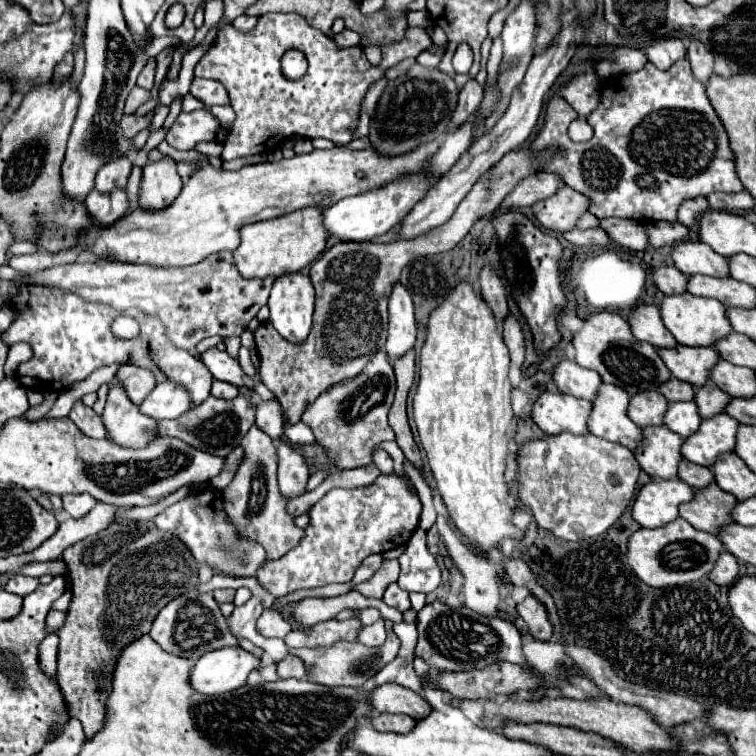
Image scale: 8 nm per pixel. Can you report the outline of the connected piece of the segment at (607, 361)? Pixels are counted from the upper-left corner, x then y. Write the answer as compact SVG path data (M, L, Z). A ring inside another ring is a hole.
M600 312L590 316L584 328L574 334L572 344L576 348L576 362L580 366L596 370L604 382L624 388L630 396L646 390L660 390L660 386L672 378L670 370L658 354L658 348L636 340L630 324L616 312Z

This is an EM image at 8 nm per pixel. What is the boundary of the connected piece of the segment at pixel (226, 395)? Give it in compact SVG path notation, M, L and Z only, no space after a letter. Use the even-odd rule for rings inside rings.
M214 380L214 384L212 384L212 396L216 396L216 398L230 400L230 398L236 398L238 394L240 394L240 390L234 384L218 382L218 380Z

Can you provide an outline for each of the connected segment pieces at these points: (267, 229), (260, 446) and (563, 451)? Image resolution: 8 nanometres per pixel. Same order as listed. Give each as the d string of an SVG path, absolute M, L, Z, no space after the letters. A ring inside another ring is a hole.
M304 208L292 214L286 214L282 218L258 222L258 224L246 224L240 230L240 246L232 252L234 264L240 270L244 278L266 278L266 276L278 276L290 270L302 270L310 262L322 254L326 248L328 234L320 226L322 210L316 208Z
M254 424L242 438L240 446L244 448L244 460L236 472L236 478L222 490L226 512L240 532L244 532L244 536L260 542L266 548L268 560L276 560L304 538L304 528L294 524L294 516L288 512L290 498L280 494L276 480L278 454L274 440Z
M562 432L560 436L548 436L544 440L528 442L516 452L516 462L520 466L518 480L524 506L532 510L540 528L550 530L562 540L586 540L606 532L632 502L640 476L640 464L636 462L634 452L630 452L622 444L600 440L594 434L576 436L570 432Z

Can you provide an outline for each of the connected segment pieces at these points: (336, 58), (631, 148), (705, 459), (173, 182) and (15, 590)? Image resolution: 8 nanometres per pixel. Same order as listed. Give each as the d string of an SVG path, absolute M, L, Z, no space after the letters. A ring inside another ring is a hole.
M264 14L258 18L256 28L252 32L240 32L240 30L224 30L212 50L198 62L194 74L198 78L212 78L224 84L224 88L230 94L232 108L242 108L234 110L236 112L236 122L230 128L230 136L224 142L224 152L222 160L234 160L234 158L244 158L252 154L262 154L270 152L282 140L290 136L308 136L312 138L328 138L334 144L346 146L356 138L356 126L360 120L360 108L362 100L376 80L384 78L386 70L406 58L416 58L420 52L428 50L432 46L432 40L424 28L408 28L408 36L404 38L402 44L396 46L385 46L382 49L382 64L372 66L364 50L360 46L350 46L350 48L338 48L336 42L322 32L316 32L314 28L308 28L308 22L302 16L296 14ZM286 50L300 50L304 52L308 60L308 72L300 80L286 80L280 72L280 58ZM240 136L268 136L268 140L240 140ZM240 144L260 144L260 148L240 148Z
M678 60L670 70L658 70L654 64L646 64L640 72L606 80L602 84L602 102L588 116L588 124L594 128L594 136L588 142L572 142L568 138L568 124L578 118L578 112L560 96L552 98L546 110L546 124L538 138L532 142L532 150L558 146L564 148L564 156L556 156L546 170L564 176L570 188L576 188L592 200L592 214L598 218L632 218L644 222L678 222L678 208L684 200L696 196L708 196L712 192L742 192L744 184L736 174L736 154L730 148L728 132L712 108L706 86L698 84L692 76L688 60Z
M726 412L704 420L700 432L696 436L688 436L682 448L682 456L688 462L700 466L712 466L718 456L734 452L736 448L736 434L740 422Z
M162 156L156 162L144 166L140 184L140 206L148 210L160 210L172 204L182 190L182 178L176 170L176 162L170 156Z
M16 574L16 576L12 576L6 582L4 590L12 592L12 594L18 594L18 596L26 596L26 594L34 592L38 588L38 584L40 584L38 578L30 578L30 576L24 576L24 574Z

